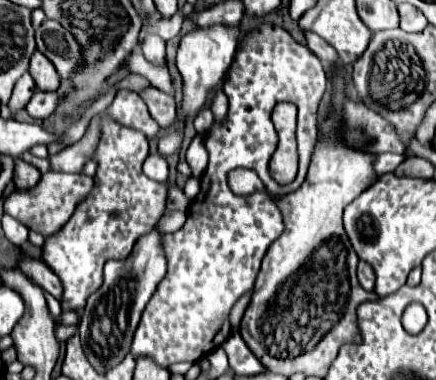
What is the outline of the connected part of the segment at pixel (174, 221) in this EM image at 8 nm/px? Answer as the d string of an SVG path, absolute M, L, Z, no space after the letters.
M174 211L171 214L165 214L159 220L159 231L163 231L163 233L175 232L184 225L186 219L185 212Z

